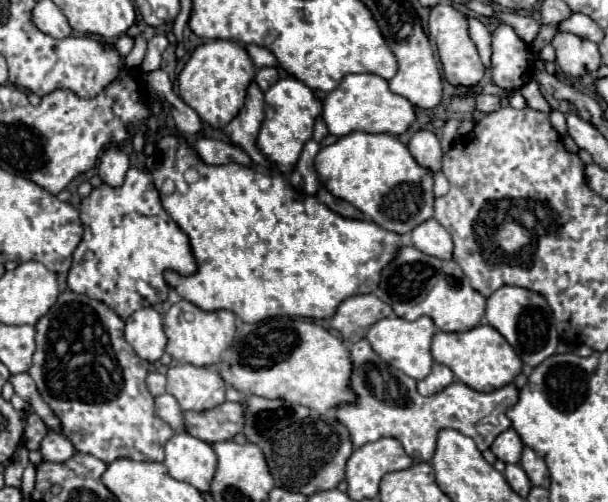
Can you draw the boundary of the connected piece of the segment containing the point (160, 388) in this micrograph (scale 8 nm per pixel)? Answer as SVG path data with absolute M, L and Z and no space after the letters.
M151 371L147 375L147 387L151 391L151 395L161 395L165 393L165 375L163 373L157 373L157 371Z

